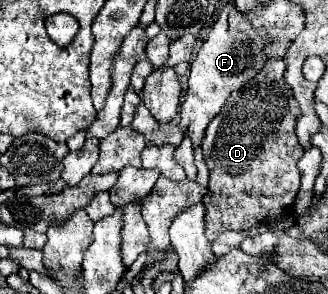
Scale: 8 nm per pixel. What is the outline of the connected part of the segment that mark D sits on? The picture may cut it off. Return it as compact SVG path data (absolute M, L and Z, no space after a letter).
M282 58L268 62L262 72L258 72L243 88L228 96L220 114L206 128L202 154L210 170L210 184L202 202L206 206L204 220L206 236L210 242L214 242L224 230L250 230L272 218L286 218L292 214L292 204L298 194L302 176L296 164L302 158L304 150L298 144L294 132L298 116L301 115L300 106L292 98L291 89L284 81L284 68L286 64Z

